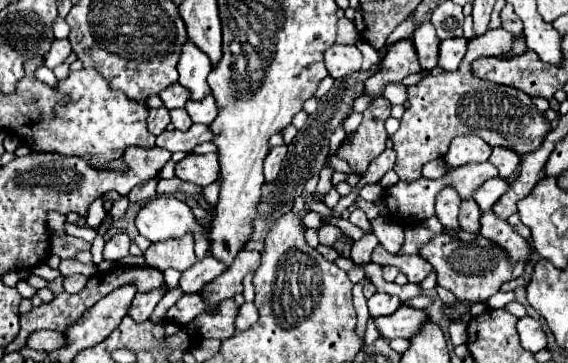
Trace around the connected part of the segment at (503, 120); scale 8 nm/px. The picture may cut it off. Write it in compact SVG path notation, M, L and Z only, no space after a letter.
M491 29L485 35L467 43L467 53L455 73L439 73L423 79L417 85L407 89L409 93L409 109L401 117L401 127L395 135L391 135L393 149L397 153L395 173L401 181L415 181L421 177L421 167L427 161L441 159L453 137L457 135L477 135L491 147L507 147L517 155L527 155L543 143L545 135L551 131L549 121L543 113L533 105L531 97L519 89L489 83L473 75L471 63L477 57L500 56L511 52L515 43L515 35L509 31Z

